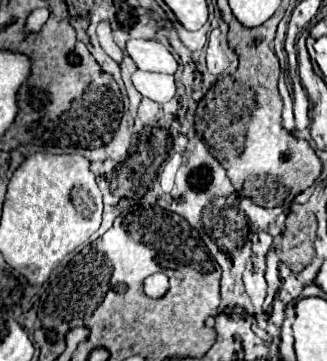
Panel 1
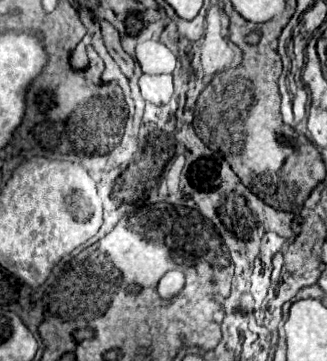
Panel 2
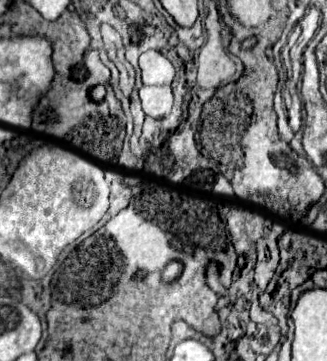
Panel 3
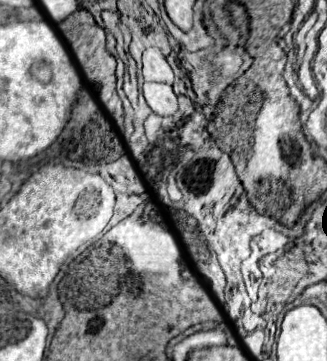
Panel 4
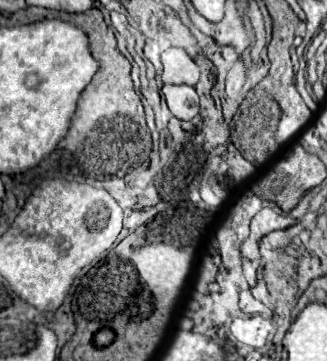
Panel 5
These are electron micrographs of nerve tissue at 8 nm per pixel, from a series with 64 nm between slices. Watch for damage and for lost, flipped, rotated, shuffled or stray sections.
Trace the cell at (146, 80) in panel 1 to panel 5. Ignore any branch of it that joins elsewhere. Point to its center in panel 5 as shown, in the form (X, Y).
(183, 100)

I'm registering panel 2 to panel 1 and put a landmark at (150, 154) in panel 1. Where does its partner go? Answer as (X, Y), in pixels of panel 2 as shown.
(151, 156)

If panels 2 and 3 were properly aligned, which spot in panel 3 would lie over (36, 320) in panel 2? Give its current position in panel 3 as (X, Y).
(39, 307)

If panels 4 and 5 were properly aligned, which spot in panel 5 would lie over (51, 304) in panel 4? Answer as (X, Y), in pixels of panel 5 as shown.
(59, 314)

